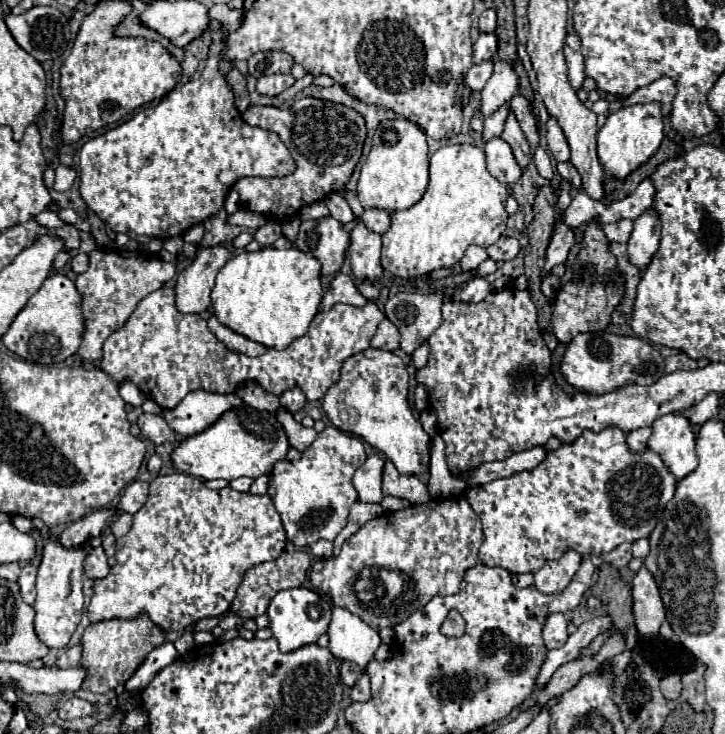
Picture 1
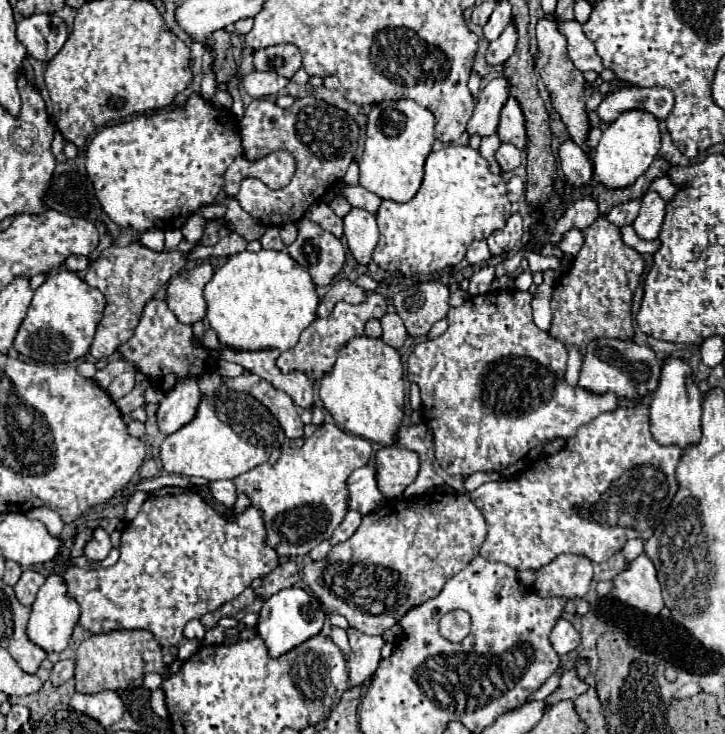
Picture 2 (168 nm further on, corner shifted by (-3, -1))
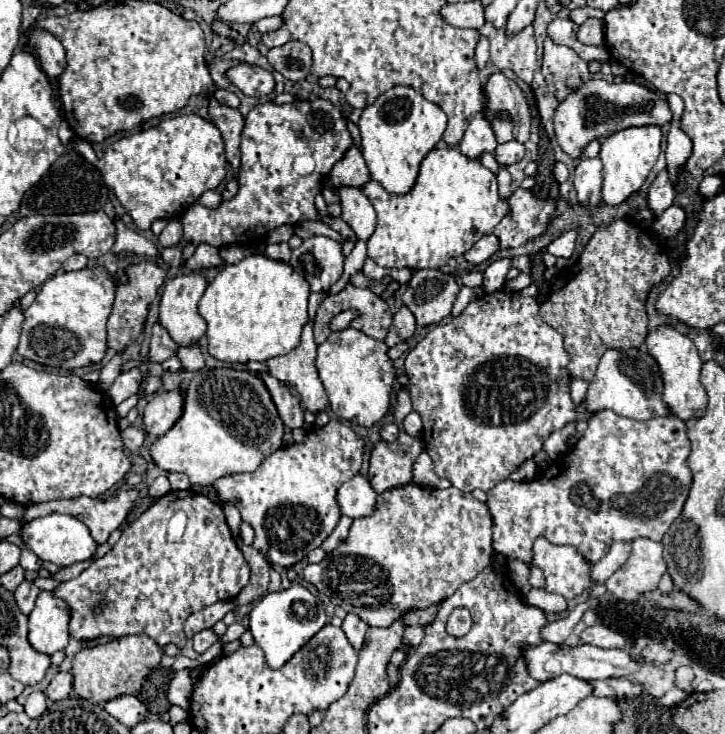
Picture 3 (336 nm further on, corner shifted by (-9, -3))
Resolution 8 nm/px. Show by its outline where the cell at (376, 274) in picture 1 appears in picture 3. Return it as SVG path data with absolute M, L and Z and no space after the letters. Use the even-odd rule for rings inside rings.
M339 188L339 198L341 198L341 218L351 226L355 232L357 240L367 242L377 226L375 210L369 198L359 188Z

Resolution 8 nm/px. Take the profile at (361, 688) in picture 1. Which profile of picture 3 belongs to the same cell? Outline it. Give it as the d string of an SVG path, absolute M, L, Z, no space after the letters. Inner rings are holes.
M347 614L347 618L343 620L343 632L347 636L347 640L351 642L351 646L359 652L363 646L365 646L365 634L367 634L367 624L355 616L355 614Z

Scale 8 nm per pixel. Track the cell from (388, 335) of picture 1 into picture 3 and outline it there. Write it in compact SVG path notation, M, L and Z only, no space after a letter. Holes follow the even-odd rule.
M403 306L395 316L393 316L393 324L389 328L389 334L385 338L387 346L395 346L399 342L407 342L415 332L415 318L413 314Z

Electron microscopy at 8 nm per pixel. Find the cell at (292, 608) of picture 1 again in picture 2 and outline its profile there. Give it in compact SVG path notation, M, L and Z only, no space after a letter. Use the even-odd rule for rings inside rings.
M293 586L293 588L285 588L285 590L269 596L263 602L263 606L259 610L257 634L265 642L269 656L279 658L281 654L297 648L311 636L319 634L323 628L323 622L325 622L325 610L323 610L321 602L315 596L307 594L303 588Z

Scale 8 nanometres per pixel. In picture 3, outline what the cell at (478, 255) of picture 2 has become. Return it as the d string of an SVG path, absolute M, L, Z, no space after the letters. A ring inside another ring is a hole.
M489 234L489 236L483 236L483 238L465 254L465 258L467 258L471 264L481 264L481 262L489 260L497 250L499 250L499 240L497 240L493 234Z

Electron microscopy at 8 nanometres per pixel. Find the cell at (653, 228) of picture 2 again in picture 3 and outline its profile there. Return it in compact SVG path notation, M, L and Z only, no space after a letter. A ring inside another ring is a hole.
M659 172L647 194L647 206L655 214L655 218L659 218L669 206L673 206L673 196L675 196L675 190L669 182L667 172Z

